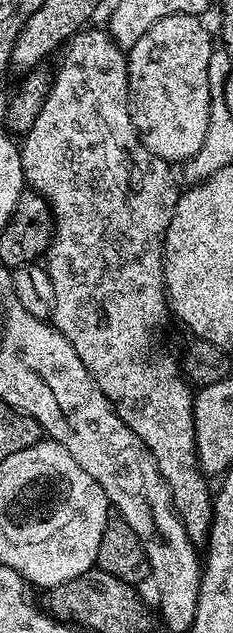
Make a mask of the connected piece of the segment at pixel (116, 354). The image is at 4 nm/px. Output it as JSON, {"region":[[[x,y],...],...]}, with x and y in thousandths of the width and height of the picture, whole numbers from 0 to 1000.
{"region":[[[365,43],[326,52],[309,63],[270,73],[253,85],[258,104],[240,103],[223,136],[210,150],[163,177],[163,188],[146,191],[120,210],[99,212],[86,229],[86,250],[94,251],[94,270],[107,288],[155,303],[206,316],[206,325],[232,338],[232,360],[223,365],[223,384],[197,401],[197,423],[215,434],[215,447],[232,447],[232,472],[223,474],[223,493],[215,512],[223,518],[262,526],[292,537],[300,548],[335,555],[335,567],[369,573],[369,586],[403,599],[403,605],[455,624],[455,630],[489,643],[489,649],[644,706],[661,719],[661,731],[678,735],[678,744],[695,757],[721,766],[738,784],[738,799],[781,820],[798,833],[798,845],[815,845],[824,859],[858,864],[893,853],[893,840],[910,831],[910,795],[918,790],[914,774],[893,774],[897,755],[858,742],[850,719],[841,717],[841,695],[833,694],[833,656],[824,654],[824,635],[833,632],[833,615],[803,596],[781,588],[781,577],[755,570],[687,547],[687,518],[730,507],[730,483],[721,479],[721,460],[704,455],[704,373],[730,359],[730,346],[747,340],[747,327],[764,321],[781,303],[777,294],[755,294],[755,280],[738,275],[742,262],[687,248],[657,248],[648,239],[601,224],[601,215],[584,212],[575,194],[558,188],[558,169],[549,167],[549,93],[536,79],[519,77],[481,62],[476,52],[442,44],[395,46]]]}

